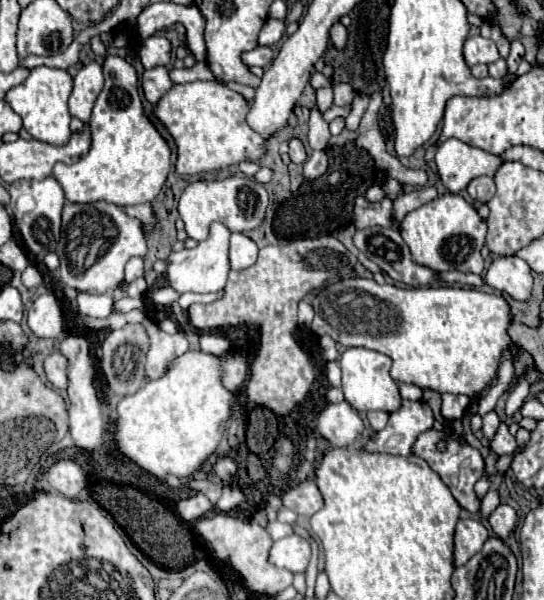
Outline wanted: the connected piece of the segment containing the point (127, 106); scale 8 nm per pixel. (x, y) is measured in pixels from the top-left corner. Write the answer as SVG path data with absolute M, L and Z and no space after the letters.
M109 54L103 62L103 76L105 76L105 86L101 94L97 96L97 102L93 106L93 116L89 120L91 126L91 150L87 152L85 158L79 162L67 166L67 164L55 164L53 176L65 190L65 198L69 202L97 202L97 200L107 200L117 206L127 206L127 204L143 204L151 202L159 190L163 188L169 168L171 168L171 148L167 140L161 136L161 132L153 126L153 122L147 118L141 94L139 94L139 76L137 70L133 68L131 62L127 62L121 56Z

